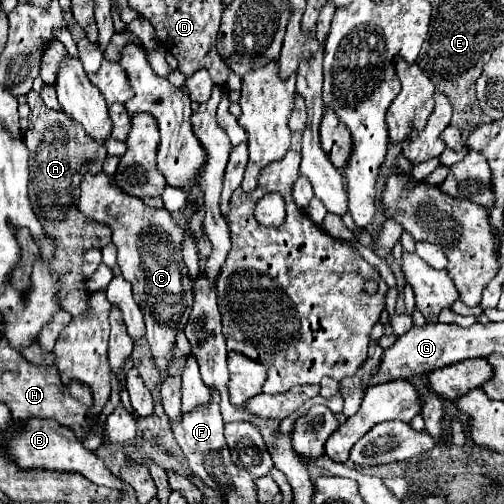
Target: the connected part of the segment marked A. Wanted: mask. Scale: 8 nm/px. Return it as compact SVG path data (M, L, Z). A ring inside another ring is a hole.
M37 91L27 93L27 103L31 107L29 113L29 129L25 131L25 145L29 149L29 197L31 205L41 219L45 231L49 235L57 237L59 249L53 259L53 271L59 273L63 281L63 289L59 293L61 307L71 313L73 317L81 315L89 307L89 291L87 291L87 279L81 273L81 261L83 253L89 249L103 249L111 243L111 229L107 225L101 225L93 221L91 217L85 217L77 209L79 201L79 183L81 177L91 171L99 173L101 165L107 157L107 151L103 145L97 145L77 121L73 121L65 111L55 111L45 107L43 99Z

